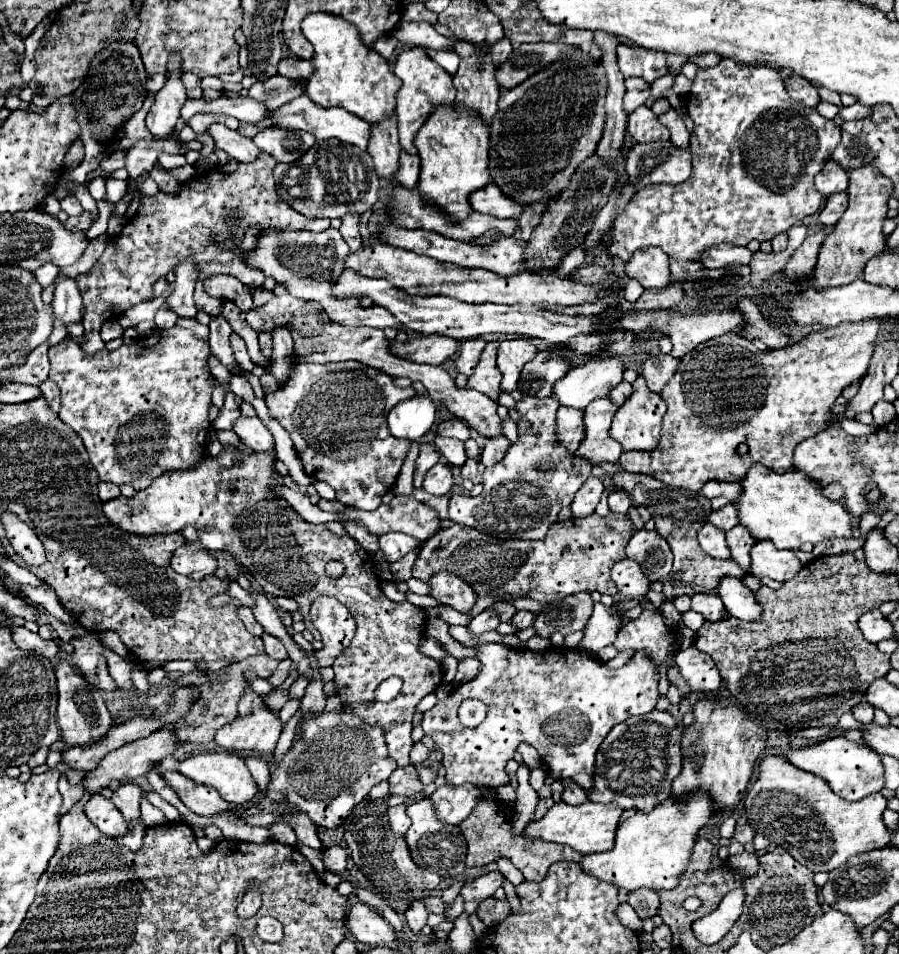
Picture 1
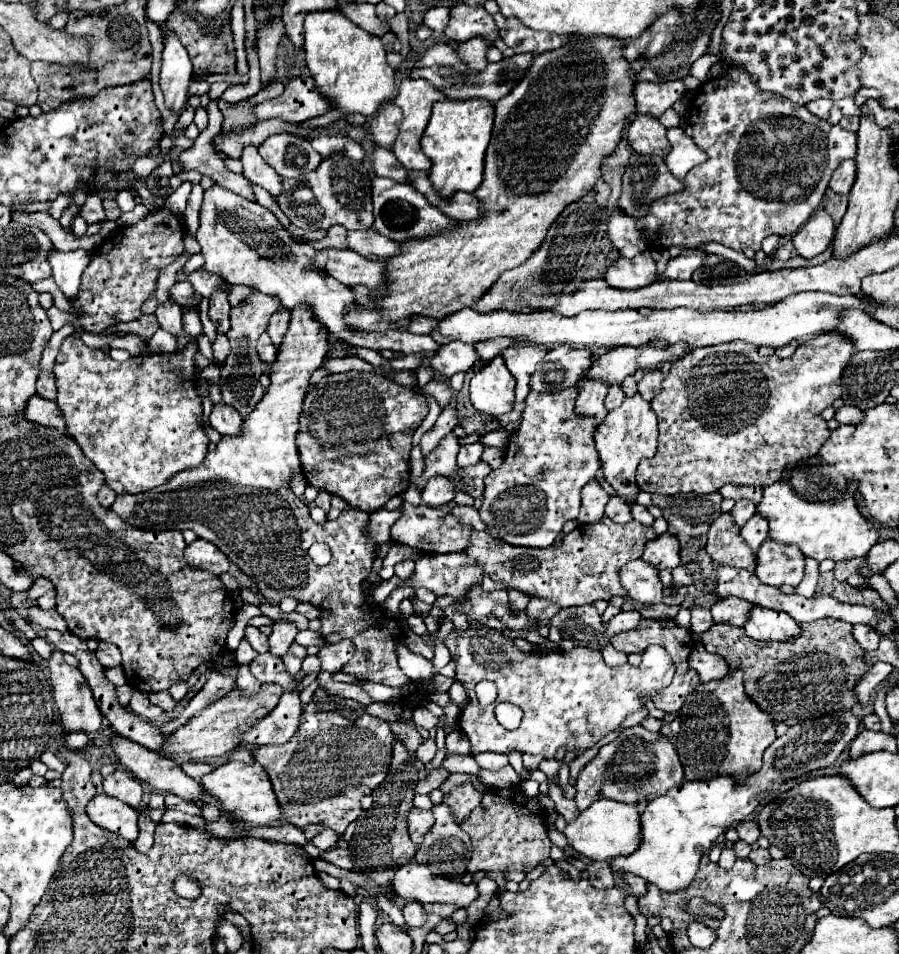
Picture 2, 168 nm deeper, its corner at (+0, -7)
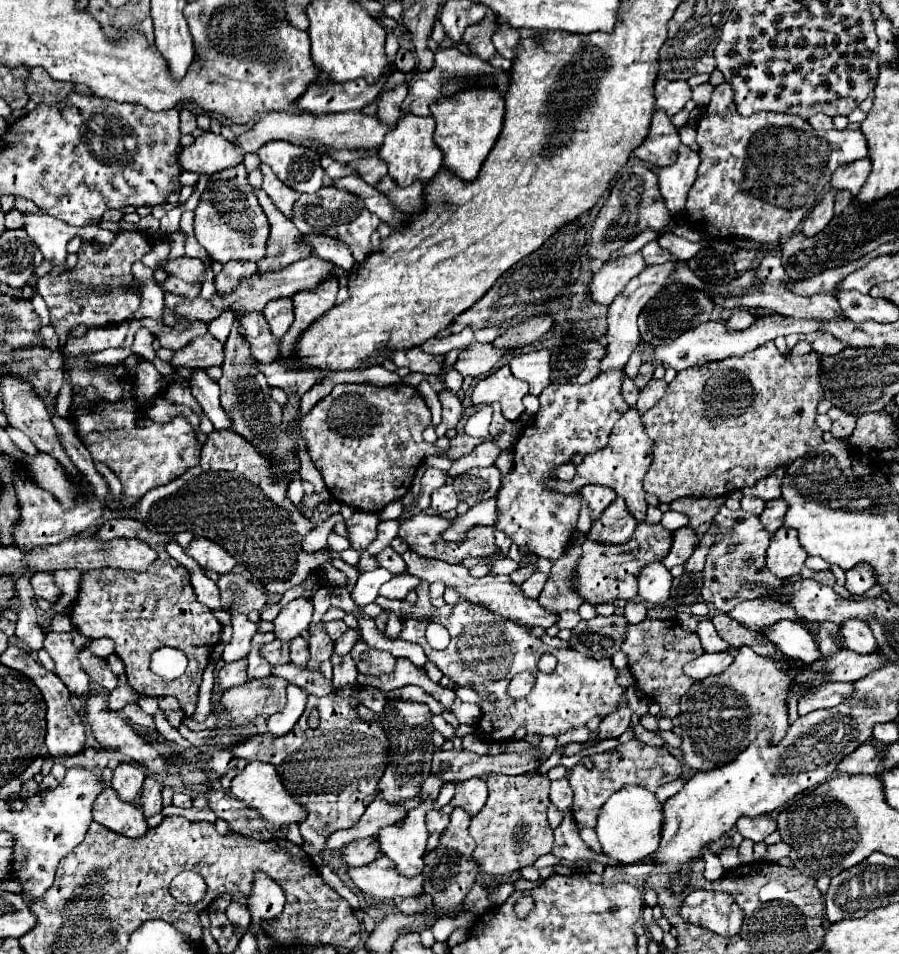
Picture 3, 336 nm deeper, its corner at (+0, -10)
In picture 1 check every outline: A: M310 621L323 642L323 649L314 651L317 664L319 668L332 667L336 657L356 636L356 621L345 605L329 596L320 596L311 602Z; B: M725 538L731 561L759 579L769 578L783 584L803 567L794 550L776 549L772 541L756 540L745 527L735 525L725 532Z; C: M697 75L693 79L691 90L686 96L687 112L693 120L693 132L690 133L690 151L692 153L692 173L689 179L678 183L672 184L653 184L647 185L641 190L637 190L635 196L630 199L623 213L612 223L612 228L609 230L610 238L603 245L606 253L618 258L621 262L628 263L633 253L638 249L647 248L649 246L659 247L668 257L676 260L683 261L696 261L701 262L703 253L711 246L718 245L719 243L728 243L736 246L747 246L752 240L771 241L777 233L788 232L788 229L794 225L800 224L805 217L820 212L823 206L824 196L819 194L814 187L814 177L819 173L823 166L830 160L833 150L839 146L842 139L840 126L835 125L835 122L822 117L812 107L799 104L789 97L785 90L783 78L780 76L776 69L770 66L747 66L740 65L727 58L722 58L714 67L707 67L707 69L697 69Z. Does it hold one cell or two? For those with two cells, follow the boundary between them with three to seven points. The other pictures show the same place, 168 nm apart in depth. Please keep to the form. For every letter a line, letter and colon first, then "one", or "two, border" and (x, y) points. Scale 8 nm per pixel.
A: one
B: two, border (756, 540), (749, 552), (749, 571)
C: one

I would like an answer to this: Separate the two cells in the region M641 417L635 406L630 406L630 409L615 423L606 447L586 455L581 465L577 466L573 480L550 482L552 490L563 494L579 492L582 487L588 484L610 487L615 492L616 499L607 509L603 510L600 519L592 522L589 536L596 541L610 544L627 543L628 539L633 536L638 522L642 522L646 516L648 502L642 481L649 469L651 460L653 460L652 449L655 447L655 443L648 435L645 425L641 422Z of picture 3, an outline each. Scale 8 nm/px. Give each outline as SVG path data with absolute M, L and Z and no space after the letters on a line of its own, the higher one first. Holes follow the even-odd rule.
M630 406L630 409L615 423L606 447L586 455L581 465L577 466L573 480L554 480L550 482L550 488L563 494L571 494L579 492L582 487L588 484L610 487L616 496L624 499L631 516L635 517L637 522L642 522L648 508L647 494L642 481L651 460L653 460L652 449L655 447L655 443L648 435L645 425L641 422L641 417L635 406Z
M616 496L601 518L592 522L589 536L603 543L624 544L633 536L636 525L637 519L631 516L624 499Z

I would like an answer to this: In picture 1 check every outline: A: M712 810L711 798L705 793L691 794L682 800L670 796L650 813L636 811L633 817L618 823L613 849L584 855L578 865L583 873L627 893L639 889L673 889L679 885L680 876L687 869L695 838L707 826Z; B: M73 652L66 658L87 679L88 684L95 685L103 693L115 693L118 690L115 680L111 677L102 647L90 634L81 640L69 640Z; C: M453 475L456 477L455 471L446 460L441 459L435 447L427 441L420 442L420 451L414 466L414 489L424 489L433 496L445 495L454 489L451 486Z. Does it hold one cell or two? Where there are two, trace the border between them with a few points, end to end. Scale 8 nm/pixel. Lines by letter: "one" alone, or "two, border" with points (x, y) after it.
A: one
B: one
C: two, border (440, 458), (424, 475), (422, 481), (423, 488)

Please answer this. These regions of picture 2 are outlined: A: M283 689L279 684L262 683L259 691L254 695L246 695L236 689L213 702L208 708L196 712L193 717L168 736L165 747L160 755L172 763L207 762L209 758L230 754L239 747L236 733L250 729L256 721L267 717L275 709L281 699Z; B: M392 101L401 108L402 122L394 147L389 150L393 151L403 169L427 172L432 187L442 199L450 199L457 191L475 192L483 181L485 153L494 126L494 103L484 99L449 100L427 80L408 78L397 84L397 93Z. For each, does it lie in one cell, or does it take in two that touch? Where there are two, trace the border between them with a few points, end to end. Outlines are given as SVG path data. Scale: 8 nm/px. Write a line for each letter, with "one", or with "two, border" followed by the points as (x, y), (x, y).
A: one
B: two, border (445, 99), (432, 106), (420, 137), (420, 147), (431, 160), (428, 173)

